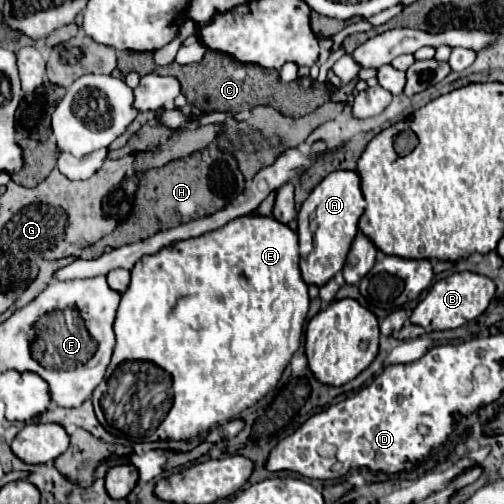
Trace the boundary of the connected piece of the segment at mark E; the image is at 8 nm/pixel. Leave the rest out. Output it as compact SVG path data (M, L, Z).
M242 215L216 231L170 245L156 255L142 257L132 269L130 287L122 295L116 313L116 349L103 383L92 395L94 412L102 426L116 433L104 417L100 399L106 393L108 379L125 361L151 361L174 377L174 409L150 435L150 441L192 439L214 425L234 419L272 391L290 357L300 347L310 305L308 285L302 281L298 259L298 237L294 231L274 217L250 215Z

